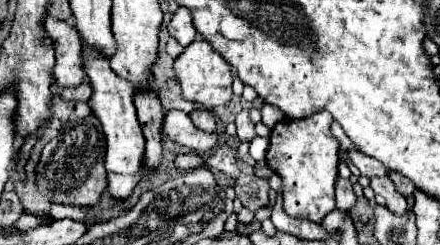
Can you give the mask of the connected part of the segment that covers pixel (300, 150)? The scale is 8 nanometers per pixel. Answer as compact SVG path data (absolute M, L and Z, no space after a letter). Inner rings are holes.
M326 111L304 119L284 119L270 133L270 147L266 153L268 167L282 177L284 209L292 217L308 217L322 221L328 211L328 199L334 209L334 183L338 177L338 141L330 133L332 115Z

